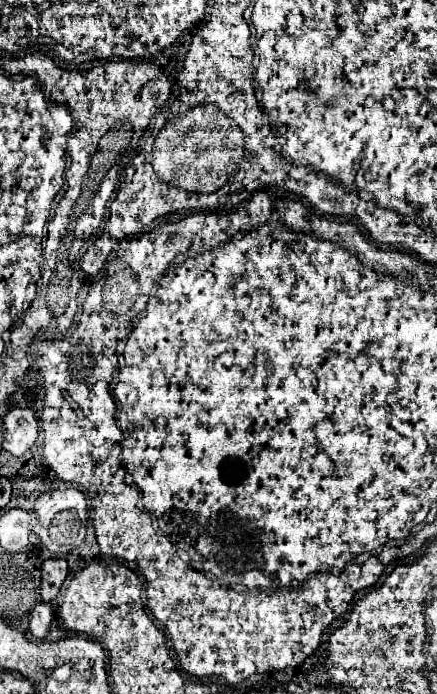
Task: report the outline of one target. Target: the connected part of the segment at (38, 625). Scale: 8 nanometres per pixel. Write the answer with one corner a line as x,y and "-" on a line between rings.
39,602
32,610
29,632
33,636
45,636
49,632
51,620
53,620
53,608
51,608
51,604

